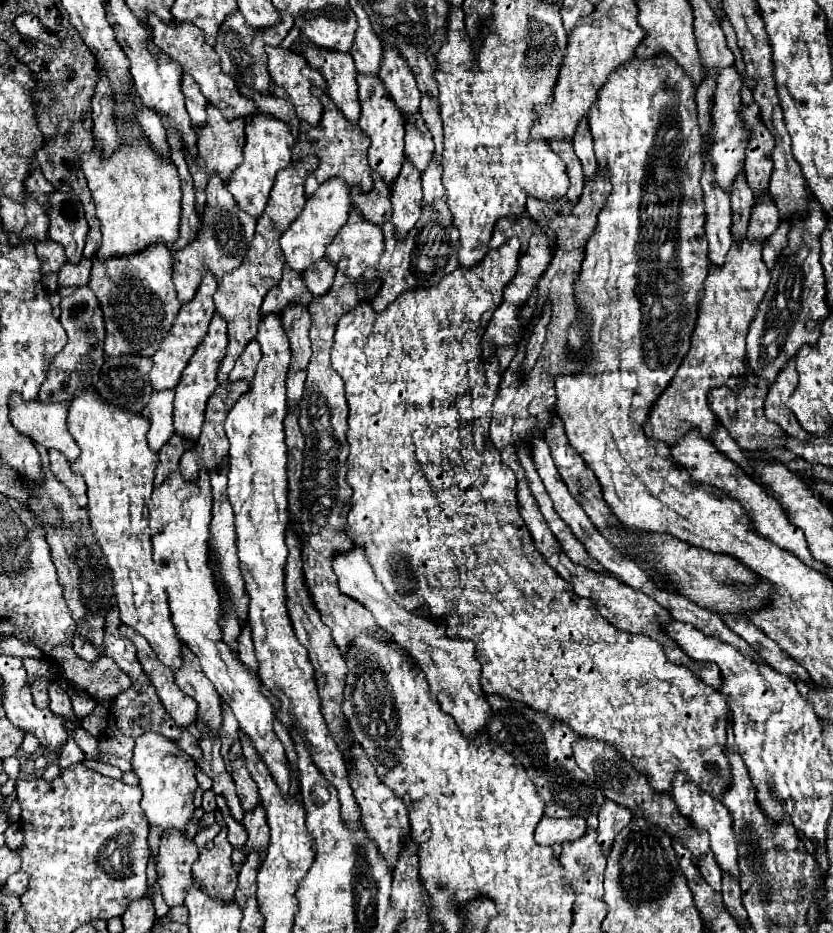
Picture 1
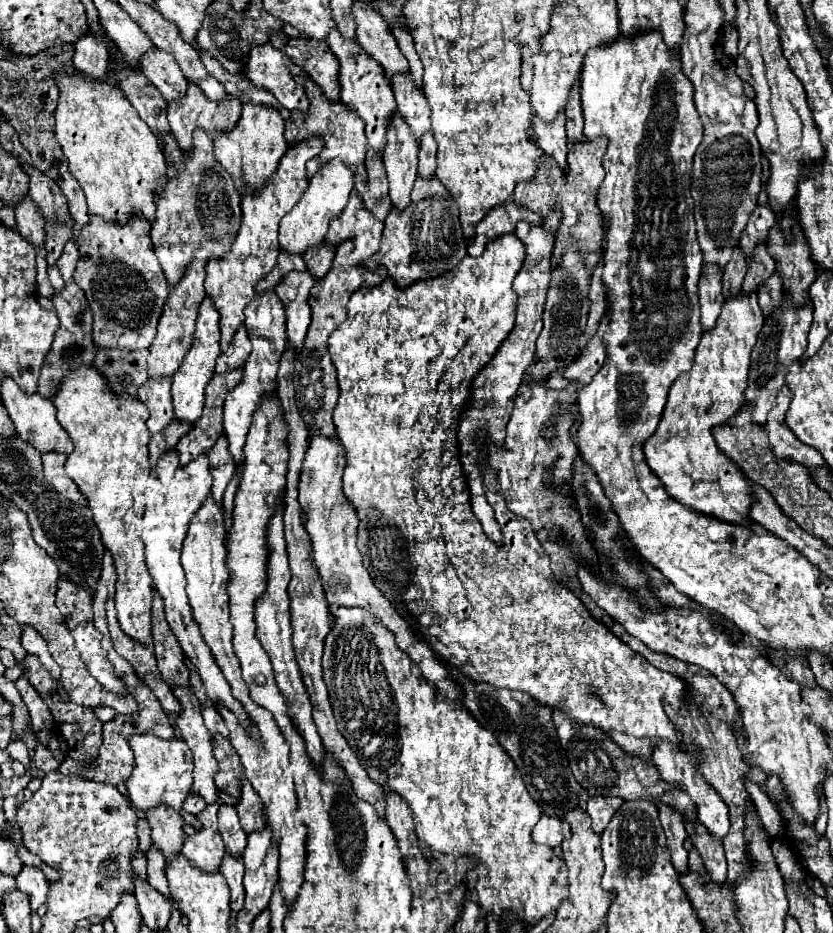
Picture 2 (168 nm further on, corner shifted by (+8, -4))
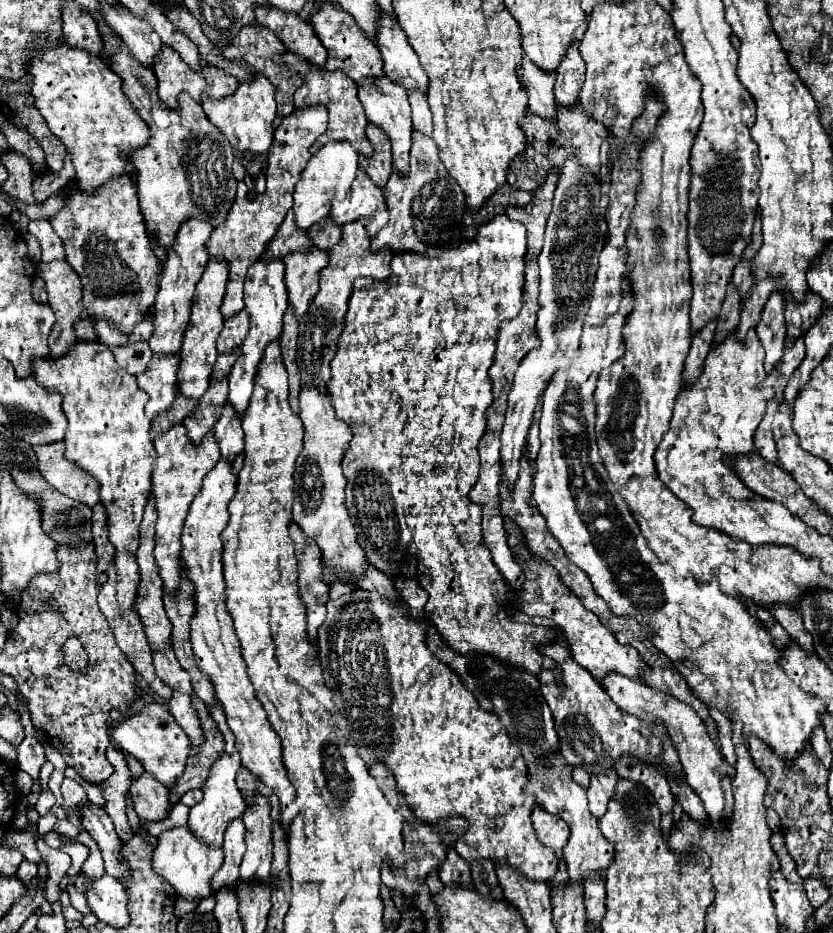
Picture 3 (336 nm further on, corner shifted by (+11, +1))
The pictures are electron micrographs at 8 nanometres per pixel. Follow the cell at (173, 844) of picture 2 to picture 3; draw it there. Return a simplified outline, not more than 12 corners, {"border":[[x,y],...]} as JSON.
{"border":[[149,772],[131,784],[141,820],[163,820],[169,790]]}

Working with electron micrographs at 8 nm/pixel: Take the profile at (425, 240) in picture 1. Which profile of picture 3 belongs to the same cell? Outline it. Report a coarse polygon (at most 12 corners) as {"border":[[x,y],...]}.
{"border":[[415,130],[383,188],[393,250],[459,248],[463,190]]}

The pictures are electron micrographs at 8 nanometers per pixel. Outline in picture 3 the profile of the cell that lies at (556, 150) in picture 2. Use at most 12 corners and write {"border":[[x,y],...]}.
{"border":[[523,56],[521,74],[529,110],[555,116],[555,72]]}

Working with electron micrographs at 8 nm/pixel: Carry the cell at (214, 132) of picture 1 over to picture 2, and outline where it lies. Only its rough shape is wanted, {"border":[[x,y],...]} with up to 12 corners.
{"border":[[190,83],[186,101],[168,105],[168,123],[182,153],[196,129],[210,139],[240,119],[236,97],[206,101]]}

